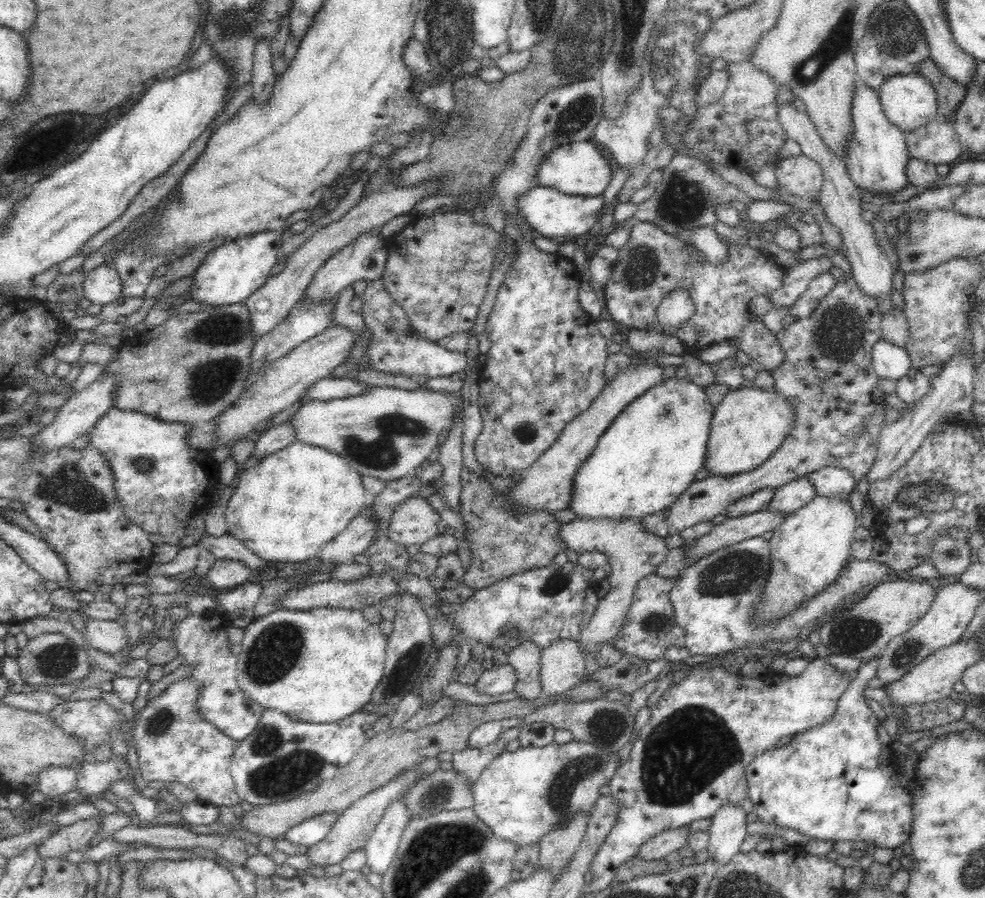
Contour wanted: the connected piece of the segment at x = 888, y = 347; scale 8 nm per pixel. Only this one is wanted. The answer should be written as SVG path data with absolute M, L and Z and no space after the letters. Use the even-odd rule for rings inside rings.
M883 338L872 349L872 366L878 378L902 378L912 367L911 358L900 346Z

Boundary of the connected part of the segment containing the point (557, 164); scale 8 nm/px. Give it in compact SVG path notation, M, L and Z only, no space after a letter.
M591 139L584 141L570 141L564 145L558 144L552 148L546 158L536 168L538 184L559 190L569 195L598 196L602 195L610 178L612 170L600 148L594 145Z

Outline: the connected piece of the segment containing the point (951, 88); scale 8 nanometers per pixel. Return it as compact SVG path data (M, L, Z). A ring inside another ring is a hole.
M931 56L922 60L916 67L918 67L916 74L926 78L936 92L937 112L944 114L946 118L952 118L952 112L956 110L956 106L960 106L967 88L944 75L934 60L931 59Z

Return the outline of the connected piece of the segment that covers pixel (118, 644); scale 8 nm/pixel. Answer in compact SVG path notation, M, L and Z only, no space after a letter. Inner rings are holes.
M88 618L80 633L86 639L86 644L113 656L126 651L128 645L128 637L126 637L124 627L113 620Z

